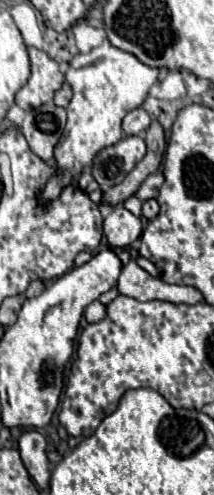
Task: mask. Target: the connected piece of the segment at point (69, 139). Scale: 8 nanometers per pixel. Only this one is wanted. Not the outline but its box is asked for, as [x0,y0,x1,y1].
[36,40,156,204]

